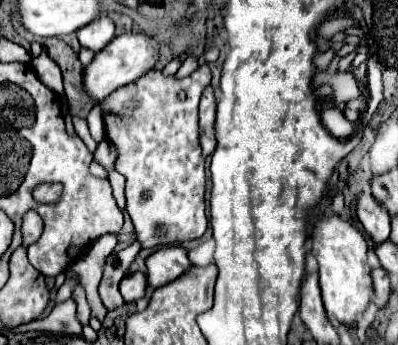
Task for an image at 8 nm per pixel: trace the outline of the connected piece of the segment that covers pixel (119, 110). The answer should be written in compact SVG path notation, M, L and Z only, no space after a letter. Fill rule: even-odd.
M201 65L195 73L185 79L177 79L175 75L165 75L163 71L149 71L141 81L121 87L113 91L107 99L99 103L103 121L105 121L105 137L119 151L115 169L127 179L125 197L127 197L127 213L135 225L137 241L141 247L169 247L183 241L199 239L207 229L205 215L205 157L201 153L199 141L199 99L203 89L211 83L211 71L207 65ZM179 91L187 91L185 99L179 99ZM157 225L167 227L165 235L155 231Z

